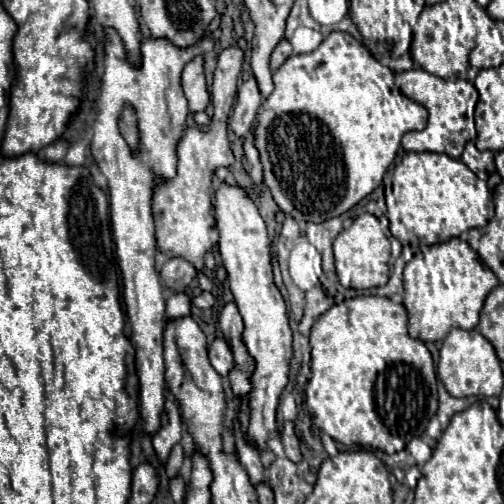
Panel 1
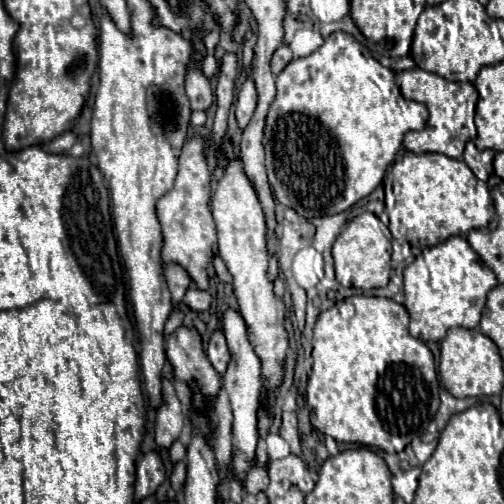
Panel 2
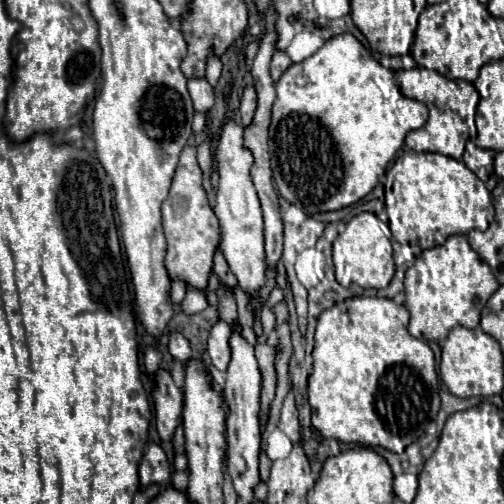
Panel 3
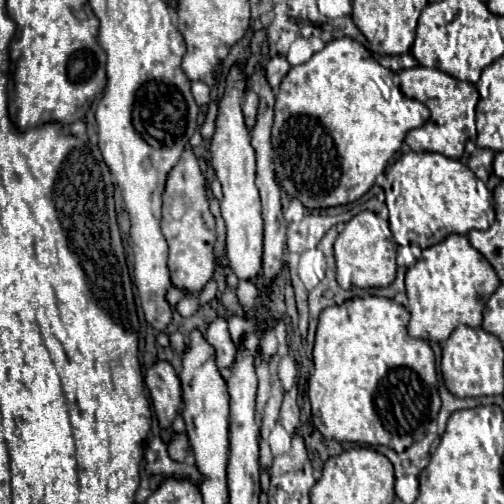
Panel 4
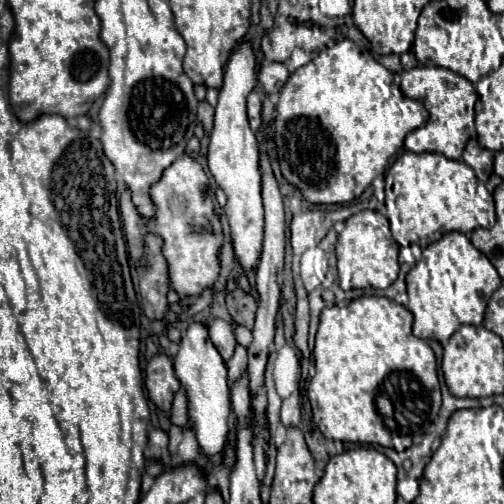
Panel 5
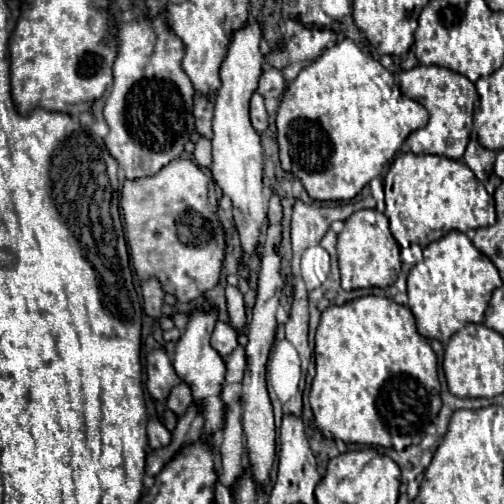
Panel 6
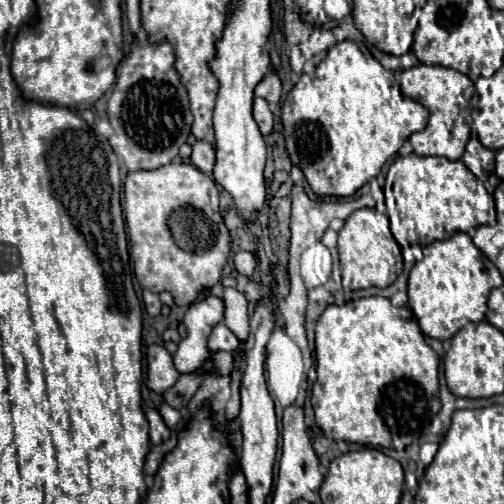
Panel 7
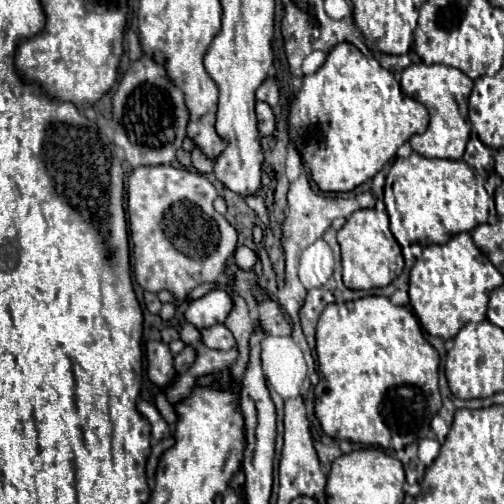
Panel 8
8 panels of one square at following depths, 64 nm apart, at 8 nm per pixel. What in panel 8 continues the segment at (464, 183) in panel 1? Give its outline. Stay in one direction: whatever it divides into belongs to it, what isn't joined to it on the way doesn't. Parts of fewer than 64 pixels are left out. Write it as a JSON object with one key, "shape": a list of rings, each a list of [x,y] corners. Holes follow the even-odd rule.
{"shape":[[[412,152],[410,158],[396,158],[386,176],[383,191],[386,192],[383,200],[390,230],[400,246],[416,242],[420,246],[444,244],[460,232],[470,232],[478,224],[487,223],[490,213],[491,224],[498,220],[494,199],[487,193],[484,179],[468,168],[464,160],[424,158],[416,152]],[[400,214],[404,216],[404,224]]]}

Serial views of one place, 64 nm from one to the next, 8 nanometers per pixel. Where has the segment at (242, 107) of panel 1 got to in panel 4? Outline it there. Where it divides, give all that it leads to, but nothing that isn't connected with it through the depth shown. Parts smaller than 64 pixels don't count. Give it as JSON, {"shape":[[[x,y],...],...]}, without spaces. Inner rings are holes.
{"shape":[[[248,88],[244,94],[244,102],[242,102],[242,114],[244,114],[244,122],[248,128],[252,128],[256,122],[256,110],[258,110],[258,94]]]}

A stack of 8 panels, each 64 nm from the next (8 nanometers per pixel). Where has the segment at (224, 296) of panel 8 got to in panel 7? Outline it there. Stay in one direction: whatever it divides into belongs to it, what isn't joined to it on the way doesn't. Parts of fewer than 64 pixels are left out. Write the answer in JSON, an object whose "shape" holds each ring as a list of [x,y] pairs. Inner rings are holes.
{"shape":[[[216,296],[194,302],[186,316],[186,338],[180,340],[174,354],[174,366],[180,374],[200,374],[204,364],[210,360],[212,350],[208,348],[208,336],[212,328],[224,318],[224,302]]]}

